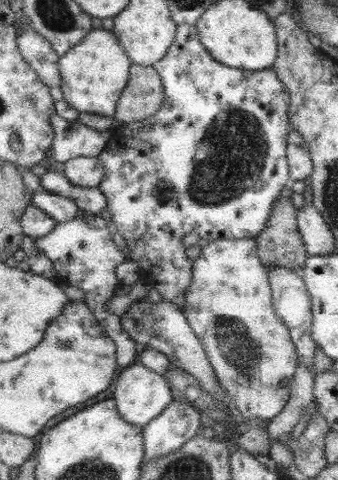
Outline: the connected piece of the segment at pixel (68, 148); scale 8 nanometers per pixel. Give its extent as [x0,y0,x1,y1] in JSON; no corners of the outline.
[51,113,115,163]

